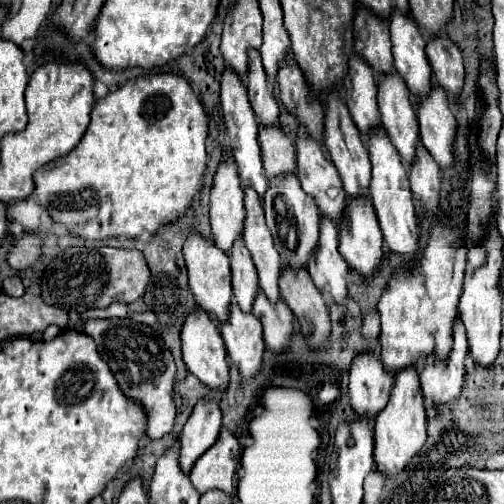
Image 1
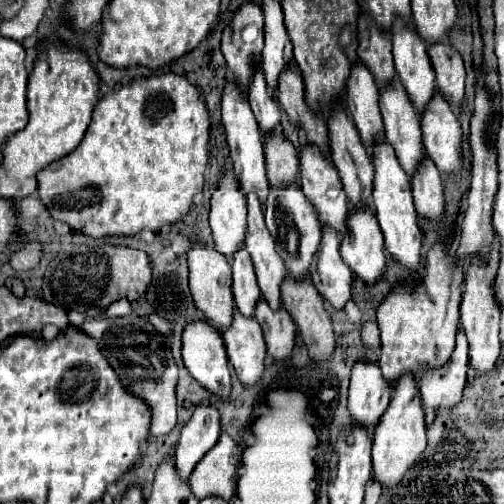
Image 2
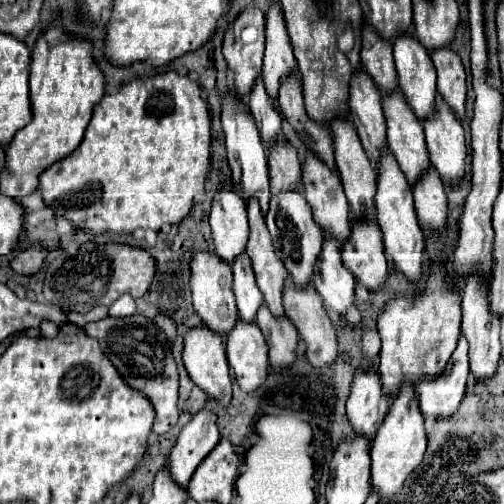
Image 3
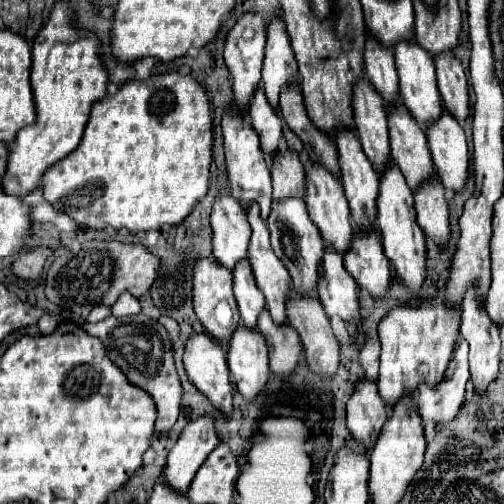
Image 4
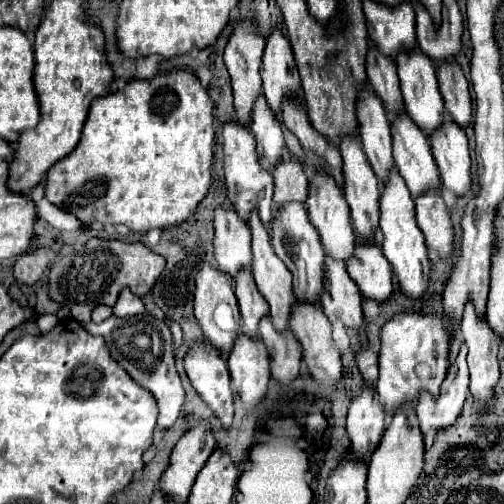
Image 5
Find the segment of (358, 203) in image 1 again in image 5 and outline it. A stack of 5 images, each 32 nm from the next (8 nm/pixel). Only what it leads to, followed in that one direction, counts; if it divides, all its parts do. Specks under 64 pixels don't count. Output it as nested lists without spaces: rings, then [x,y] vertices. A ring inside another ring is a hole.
[[[356,242],[356,256],[346,264],[346,268],[364,298],[384,304],[392,296],[392,270],[378,244],[360,246]]]

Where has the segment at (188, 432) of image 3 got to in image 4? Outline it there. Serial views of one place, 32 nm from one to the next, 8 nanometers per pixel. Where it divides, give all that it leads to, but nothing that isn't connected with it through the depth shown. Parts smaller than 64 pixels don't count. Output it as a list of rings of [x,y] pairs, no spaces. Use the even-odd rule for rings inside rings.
[[[202,416],[190,422],[180,434],[176,446],[168,454],[168,466],[162,472],[164,482],[178,494],[188,494],[188,488],[198,472],[198,468],[206,462],[210,452],[218,446],[218,438],[214,432],[212,416]]]

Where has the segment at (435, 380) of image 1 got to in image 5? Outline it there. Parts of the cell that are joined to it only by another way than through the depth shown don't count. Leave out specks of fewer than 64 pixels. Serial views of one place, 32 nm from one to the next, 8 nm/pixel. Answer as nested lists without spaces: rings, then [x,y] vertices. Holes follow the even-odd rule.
[[[462,346],[456,364],[452,364],[444,384],[440,386],[440,398],[432,400],[432,396],[424,392],[416,404],[416,416],[420,422],[422,436],[428,440],[428,434],[438,434],[450,428],[460,416],[466,398],[468,398],[468,366],[466,346]]]

